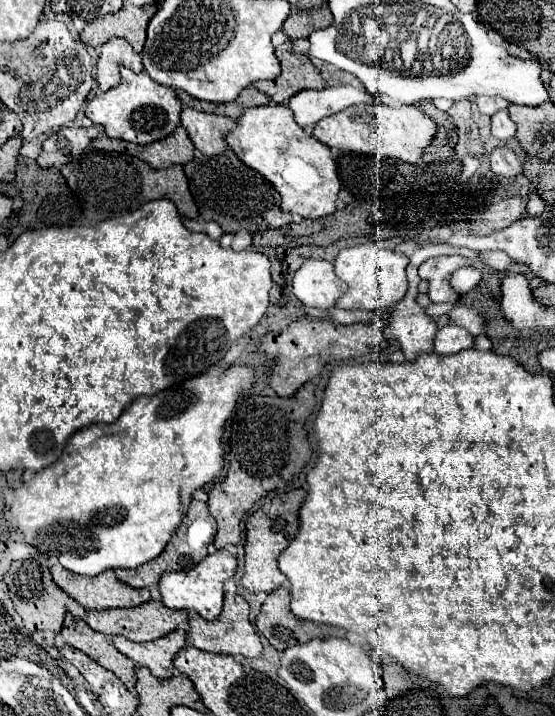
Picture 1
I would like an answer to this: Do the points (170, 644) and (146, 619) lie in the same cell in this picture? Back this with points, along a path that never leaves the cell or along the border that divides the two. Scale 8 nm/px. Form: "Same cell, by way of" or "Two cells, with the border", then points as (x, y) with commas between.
Two cells, with the border (109, 637), (120, 635), (135, 643), (148, 643), (168, 635), (171, 631), (175, 631), (175, 629), (185, 627)

